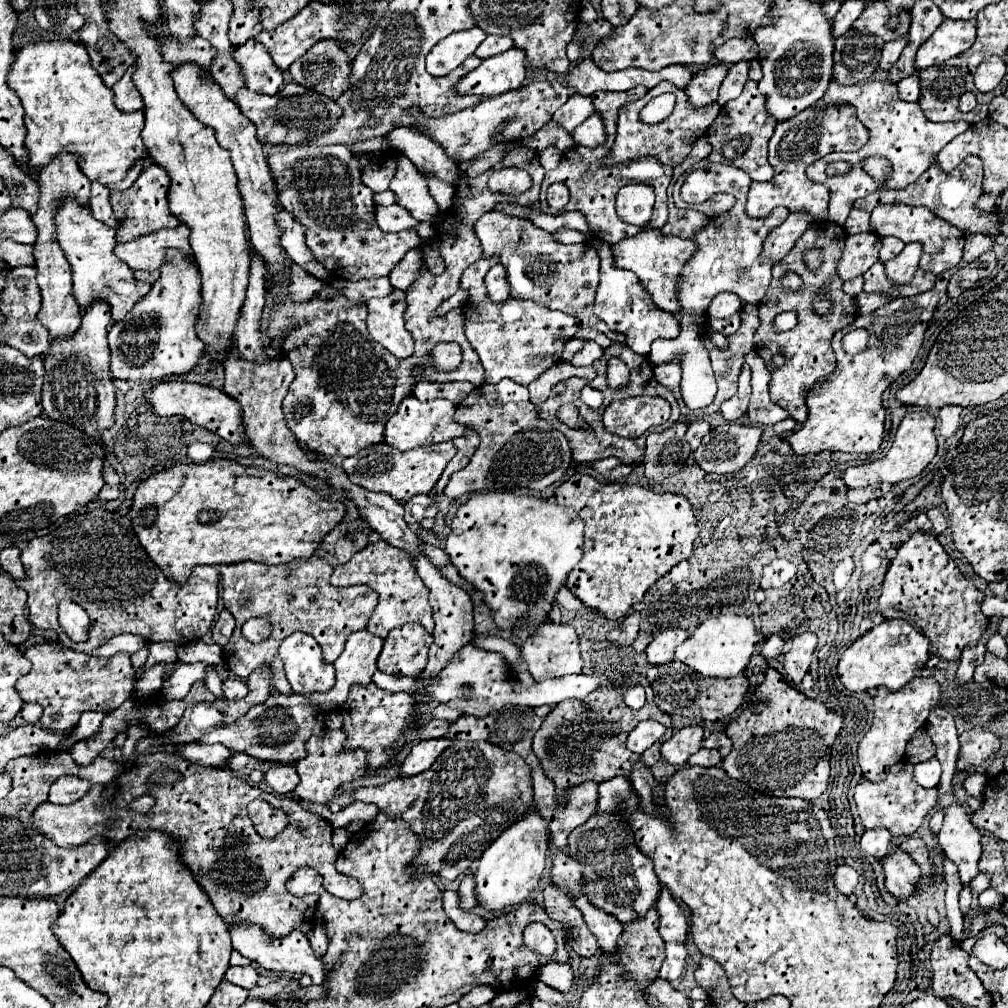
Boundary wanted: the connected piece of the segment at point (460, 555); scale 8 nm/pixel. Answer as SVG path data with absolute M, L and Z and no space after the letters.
M502 492L474 494L458 508L446 538L450 562L474 590L484 594L494 622L512 638L520 638L520 634L530 638L548 620L556 592L584 554L582 546L584 522L572 508L538 496Z

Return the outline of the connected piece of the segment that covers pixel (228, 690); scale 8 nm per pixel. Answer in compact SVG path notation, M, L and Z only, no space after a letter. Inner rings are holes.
M234 676L224 680L222 688L224 688L224 698L228 698L228 700L242 700L246 696L246 692L248 692L246 682L240 680L240 678L234 678Z

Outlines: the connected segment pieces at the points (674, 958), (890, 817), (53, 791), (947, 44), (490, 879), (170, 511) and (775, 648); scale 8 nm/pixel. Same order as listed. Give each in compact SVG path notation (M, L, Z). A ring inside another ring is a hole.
M666 944L666 960L660 968L660 978L666 978L670 982L680 978L686 968L686 958L688 952L682 944Z
M904 760L890 766L884 782L874 784L870 780L862 780L854 790L854 800L864 828L886 828L892 832L892 836L910 836L924 822L928 812L936 806L938 794L936 788L928 790L918 786L912 780L912 764Z
M60 776L56 784L50 788L48 802L52 804L72 804L80 800L88 792L90 784L76 776Z
M946 18L938 30L918 48L914 68L922 70L942 64L968 50L976 38L976 20L950 20Z
M528 810L516 824L506 828L482 854L476 868L476 896L488 910L504 910L522 904L540 882L548 852L548 824L538 810Z
M218 458L204 464L176 464L168 470L152 474L144 480L132 498L128 512L132 528L148 552L150 560L174 582L182 584L198 564L236 564L236 562L264 562L286 564L300 558L310 558L320 540L342 520L346 512L344 502L328 500L312 492L308 486L290 476L266 472L264 476L234 474L232 460Z
M768 636L762 646L762 656L770 660L770 658L778 658L782 652L784 652L784 640L780 636Z

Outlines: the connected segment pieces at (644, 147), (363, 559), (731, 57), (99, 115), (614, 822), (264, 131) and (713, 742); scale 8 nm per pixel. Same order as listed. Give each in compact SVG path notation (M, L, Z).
M676 90L676 108L674 112L660 124L642 124L638 120L638 114L640 110L646 106L646 102L650 100L650 94L648 92L644 98L636 100L636 102L630 102L630 104L624 104L620 110L618 110L618 134L616 134L616 144L612 146L610 150L610 156L606 160L606 164L620 164L620 162L628 162L628 160L636 160L638 156L654 156L658 158L662 164L668 164L668 166L678 166L682 164L682 160L690 154L692 150L692 144L706 134L706 128L712 124L712 120L718 116L720 112L720 106L714 102L714 104L708 104L708 106L702 106L702 108L690 108L690 102L688 102L688 96L684 90Z
M384 540L370 542L366 548L356 552L346 564L334 568L330 576L332 586L352 586L352 584L368 584L378 592L378 606L368 622L368 632L386 638L388 632L406 622L418 622L426 628L426 632L434 630L434 620L428 604L428 588L416 574L410 556L404 550L398 550Z
M752 36L726 40L726 44L714 50L714 58L722 64L736 64L740 60L752 60L756 56L758 56L758 46L754 44Z
M36 40L20 50L16 50L14 62L8 72L8 86L18 94L22 100L22 106L26 110L24 122L28 128L26 136L26 148L30 152L30 166L40 170L46 166L58 152L64 148L68 152L78 154L80 168L90 180L98 180L100 184L114 184L126 178L128 170L138 162L146 158L146 148L142 144L140 132L144 126L144 112L122 112L114 106L112 90L104 86L104 82L98 78L96 68L90 62L90 56L80 42L70 40Z
M592 816L574 828L568 840L576 840L576 852L572 858L582 864L582 890L590 904L612 914L622 924L630 924L630 920L644 916L656 906L662 886L652 870L652 860L636 848L634 834L622 816Z
M288 84L282 88L282 92L274 96L256 94L248 88L242 88L234 102L240 106L240 110L250 118L250 122L258 128L258 140L260 142L272 142L272 144L304 144L312 138L318 138L330 128L334 128L336 120L342 118L342 108L336 104L336 100L330 100L328 96L322 96L310 88L304 88L300 84Z
M712 732L712 734L704 740L704 748L716 748L716 750L720 750L720 754L722 754L722 758L724 758L724 756L730 754L732 742L730 742L730 738L728 738L724 732Z

